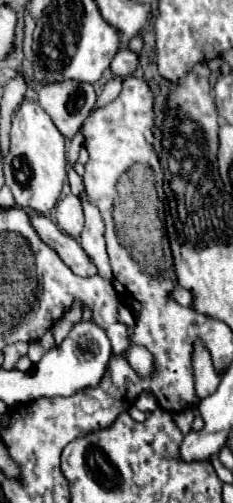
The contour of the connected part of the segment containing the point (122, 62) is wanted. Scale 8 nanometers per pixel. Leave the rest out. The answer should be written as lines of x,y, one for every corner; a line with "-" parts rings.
121,49
117,55
115,55
115,59
113,59
113,63
111,63
111,71
117,75
117,77
129,77
129,75
133,75
135,73
135,69
139,67
139,55
135,53
135,51
131,51
131,49

